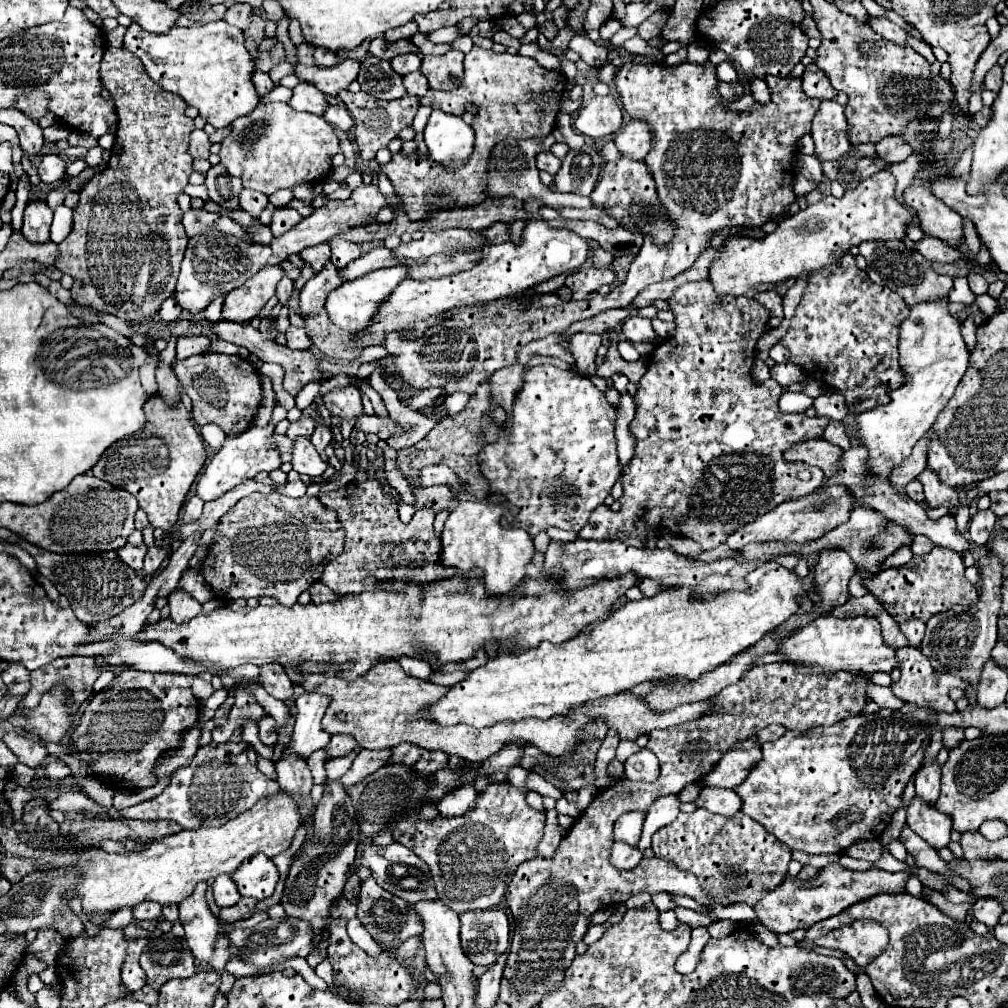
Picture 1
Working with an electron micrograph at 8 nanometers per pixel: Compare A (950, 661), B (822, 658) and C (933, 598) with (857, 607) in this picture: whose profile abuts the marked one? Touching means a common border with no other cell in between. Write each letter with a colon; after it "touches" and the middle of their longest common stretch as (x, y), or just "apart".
A: apart
B: touches (853, 616)
C: touches (878, 601)

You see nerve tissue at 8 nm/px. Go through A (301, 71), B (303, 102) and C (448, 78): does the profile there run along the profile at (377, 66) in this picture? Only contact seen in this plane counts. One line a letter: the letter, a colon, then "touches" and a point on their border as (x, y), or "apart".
A: touches (359, 70)
B: apart
C: apart

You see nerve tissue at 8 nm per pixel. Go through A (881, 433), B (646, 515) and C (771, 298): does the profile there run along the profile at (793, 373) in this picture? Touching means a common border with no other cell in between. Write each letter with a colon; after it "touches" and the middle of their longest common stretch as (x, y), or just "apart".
A: apart
B: touches (777, 382)
C: apart

